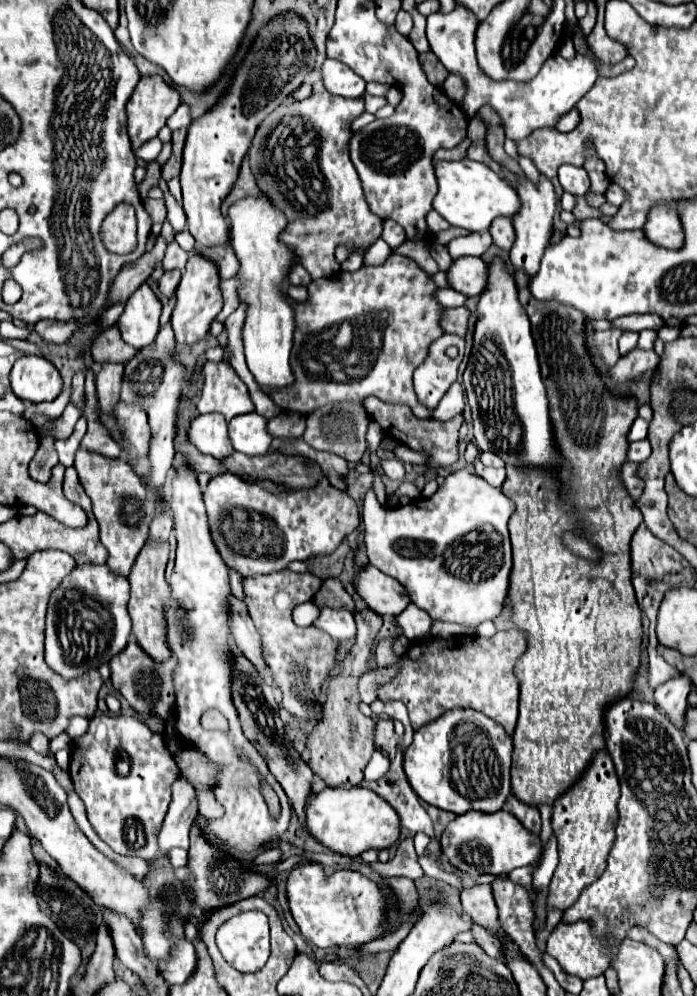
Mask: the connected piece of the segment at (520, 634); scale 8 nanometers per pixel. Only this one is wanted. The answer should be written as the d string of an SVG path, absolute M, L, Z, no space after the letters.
M397 627L395 635L377 641L375 667L399 667L399 673L389 683L381 683L377 687L377 697L381 701L403 701L409 711L413 729L431 723L449 709L471 707L501 723L509 735L513 733L519 703L519 681L515 675L515 663L527 651L525 631L499 631L491 639L473 635L457 635L447 639L415 639L407 645L403 655L395 655L393 645L399 637L403 637L401 627Z

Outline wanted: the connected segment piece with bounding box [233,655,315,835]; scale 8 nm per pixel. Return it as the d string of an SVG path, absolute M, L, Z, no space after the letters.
M239 655L235 659L235 675L233 675L233 703L239 711L239 719L243 723L243 731L245 735L249 737L249 741L257 747L257 751L261 753L261 757L267 761L267 767L269 771L273 773L273 777L279 781L279 785L283 787L283 791L287 793L295 813L297 813L297 819L299 819L299 825L301 825L301 831L309 835L309 829L305 825L305 807L313 795L311 791L311 783L313 783L313 777L315 773L309 769L309 765L301 759L301 755L295 751L295 747L291 745L291 741L287 739L287 733L285 733L285 727L283 727L283 721L279 719L279 705L277 701L273 699L273 695L269 693L269 689L265 689L265 683L259 681L259 673L255 671L255 667L243 657Z

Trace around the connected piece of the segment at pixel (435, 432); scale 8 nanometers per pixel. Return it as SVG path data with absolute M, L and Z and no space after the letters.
M367 397L363 401L365 411L369 413L369 417L381 425L385 437L409 445L415 451L425 451L429 455L427 465L429 467L449 467L457 461L459 453L457 453L457 435L459 435L459 427L463 425L463 415L457 415L449 421L437 421L437 419L417 419L413 417L411 409L407 407L399 407L399 405L389 405L379 401L377 397Z

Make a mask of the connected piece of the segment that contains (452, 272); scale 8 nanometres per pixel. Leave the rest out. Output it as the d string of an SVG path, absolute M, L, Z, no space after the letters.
M461 257L453 261L451 269L447 271L447 277L455 291L473 297L473 295L481 295L481 291L487 289L489 267L481 257Z

